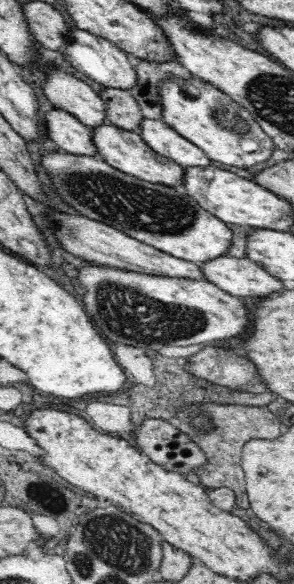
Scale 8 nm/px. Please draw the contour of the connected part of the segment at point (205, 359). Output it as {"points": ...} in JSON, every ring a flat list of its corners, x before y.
{"points":[[203,347,195,356,191,356,187,370,218,386,246,394,249,388,253,388,253,384,261,384,255,364,243,360,241,356,229,356,229,350,223,348]]}

